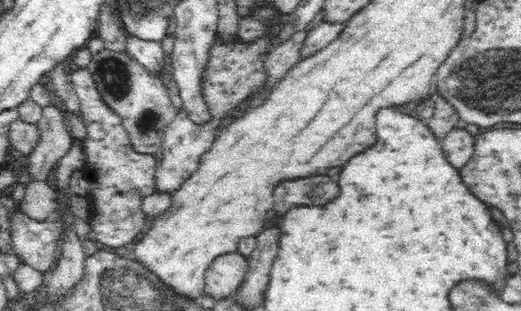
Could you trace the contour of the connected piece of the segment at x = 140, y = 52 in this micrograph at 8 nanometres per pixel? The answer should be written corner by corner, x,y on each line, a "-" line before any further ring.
129,35
126,39
126,51
156,77
160,77
160,72
169,61
160,41
147,41

